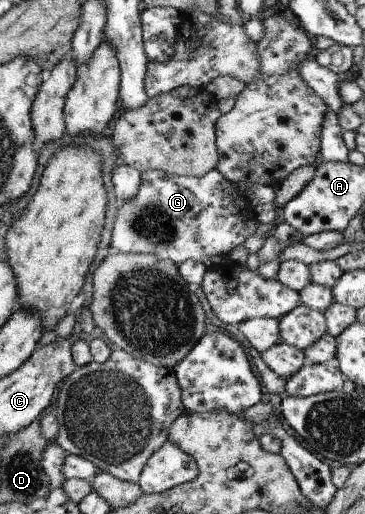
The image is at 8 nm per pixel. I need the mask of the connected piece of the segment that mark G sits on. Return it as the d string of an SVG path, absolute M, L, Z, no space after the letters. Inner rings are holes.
M216 169L200 177L173 175L160 170L145 170L139 175L139 190L133 198L118 203L115 221L109 238L110 251L119 253L151 254L179 265L185 260L208 264L211 256L231 254L246 238L257 232L252 205L235 186L225 180Z

